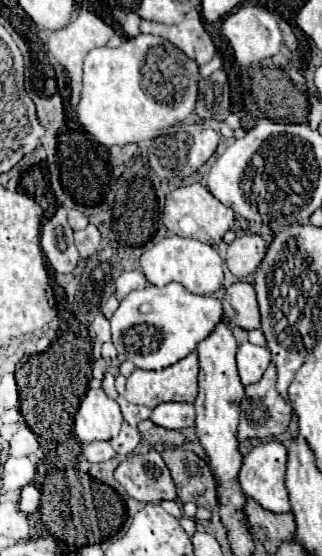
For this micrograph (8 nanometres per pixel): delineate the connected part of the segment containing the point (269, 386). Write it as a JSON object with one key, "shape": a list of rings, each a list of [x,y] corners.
{"shape":[[[270,364],[264,376],[256,382],[246,386],[246,394],[240,404],[240,428],[238,428],[238,438],[270,438],[282,434],[292,418],[292,406],[276,392],[276,366]]]}

